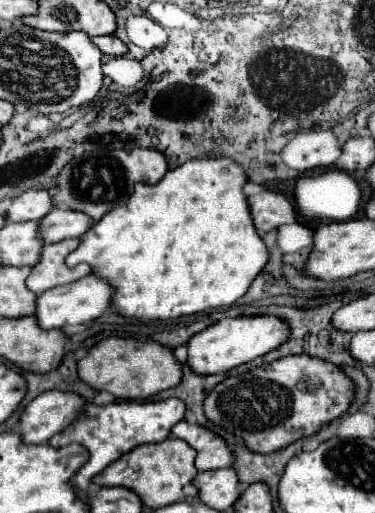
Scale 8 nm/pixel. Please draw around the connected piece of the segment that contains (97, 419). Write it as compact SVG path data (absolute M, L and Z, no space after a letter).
M166 398L158 402L114 402L106 406L96 406L88 404L86 414L68 426L64 432L56 434L52 438L52 446L60 448L72 442L78 442L88 448L90 460L74 474L72 484L80 490L86 492L90 488L90 482L96 474L100 474L108 464L116 462L122 454L128 450L140 446L140 444L150 444L150 442L160 442L170 436L170 430L174 424L184 420L186 406L180 398Z

